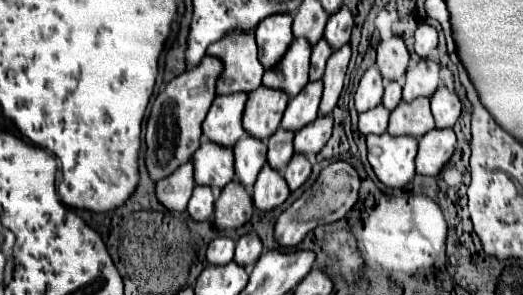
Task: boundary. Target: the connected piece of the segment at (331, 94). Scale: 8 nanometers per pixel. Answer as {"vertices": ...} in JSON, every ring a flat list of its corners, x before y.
{"vertices":[[345,43,343,47,335,49,333,55,329,57,327,69,325,69,325,75,323,75,325,89,323,89,323,99,321,99,321,107,319,107,321,115,327,115,327,113,333,111,333,107,339,99,339,93,343,89,349,59,351,59,351,43]]}

